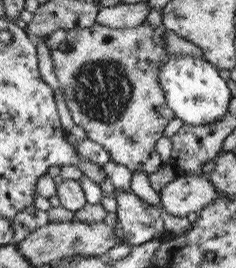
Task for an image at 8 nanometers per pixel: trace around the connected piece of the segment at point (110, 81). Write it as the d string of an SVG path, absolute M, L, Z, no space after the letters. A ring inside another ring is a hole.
M145 20L135 28L107 28L95 24L89 28L57 29L45 38L62 96L74 123L84 128L89 140L109 152L111 162L122 164L132 173L141 171L150 175L167 163L155 151L155 142L164 136L166 126L176 117L166 103L158 75L162 62L168 58L165 43L161 40L165 31L163 26L153 27Z

